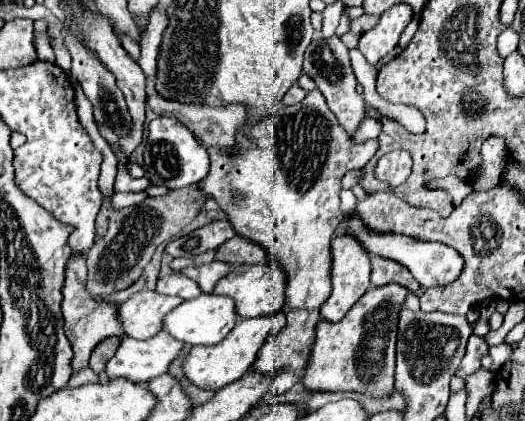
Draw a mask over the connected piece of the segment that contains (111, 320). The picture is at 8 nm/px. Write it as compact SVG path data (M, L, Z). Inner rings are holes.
M77 253L75 257L69 259L67 271L65 271L65 287L63 287L63 319L65 319L65 335L71 343L73 349L73 359L71 359L71 369L73 373L81 371L87 367L89 355L97 343L101 343L107 337L121 337L123 331L119 331L119 319L115 319L115 305L107 301L95 301L91 295L85 291L85 281L87 281L87 267L85 267L85 253Z

